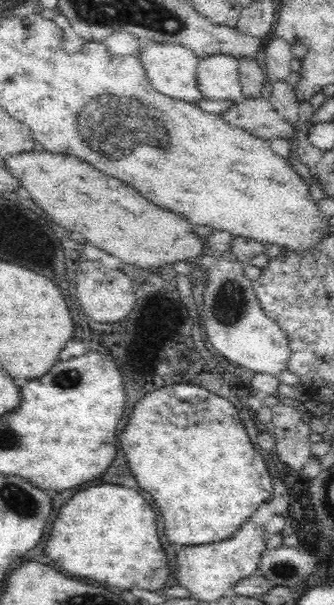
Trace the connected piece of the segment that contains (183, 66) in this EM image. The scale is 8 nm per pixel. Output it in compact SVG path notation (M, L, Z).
M141 40L134 54L140 58L140 62L146 70L146 76L148 76L148 80L150 80L154 89L161 94L193 104L198 103L203 98L196 81L199 57L194 55L194 52L180 44Z

